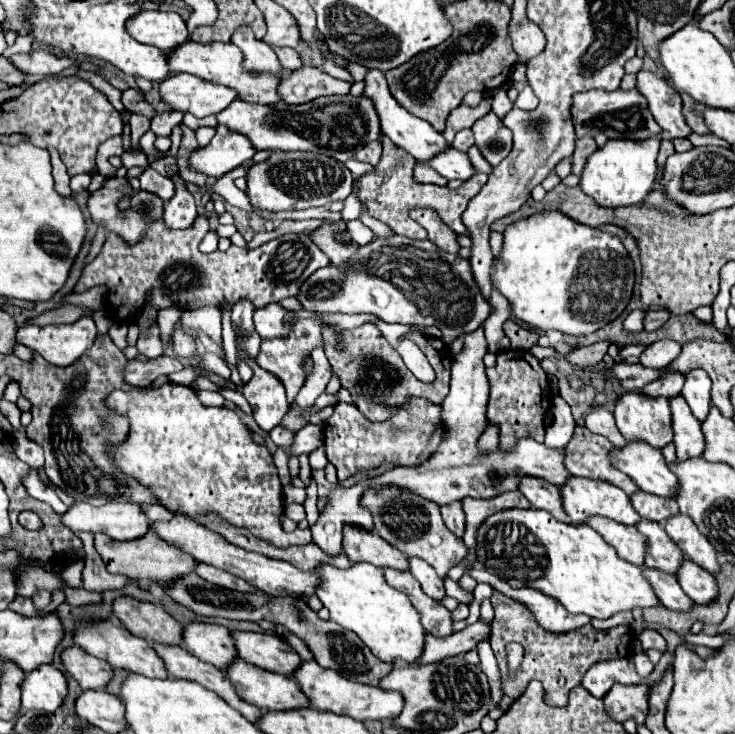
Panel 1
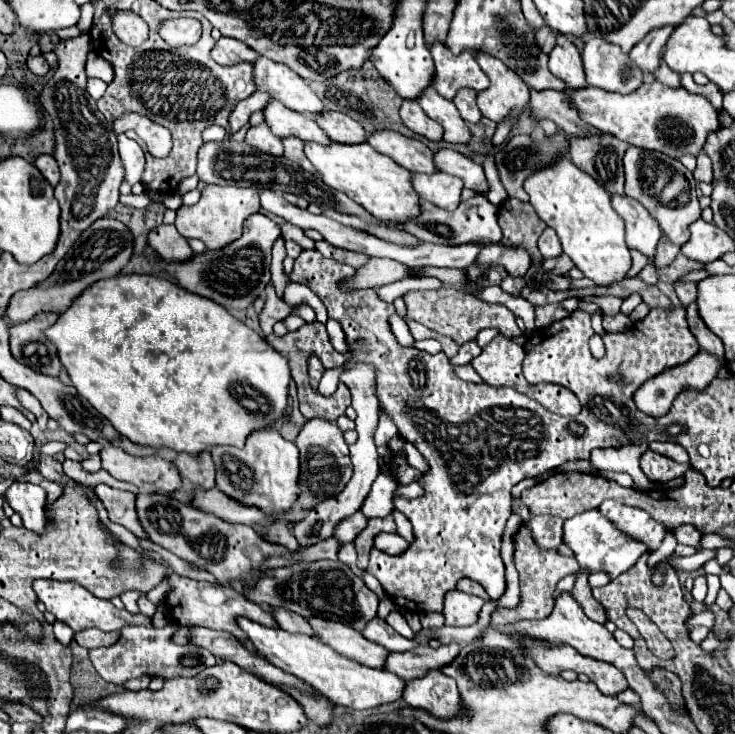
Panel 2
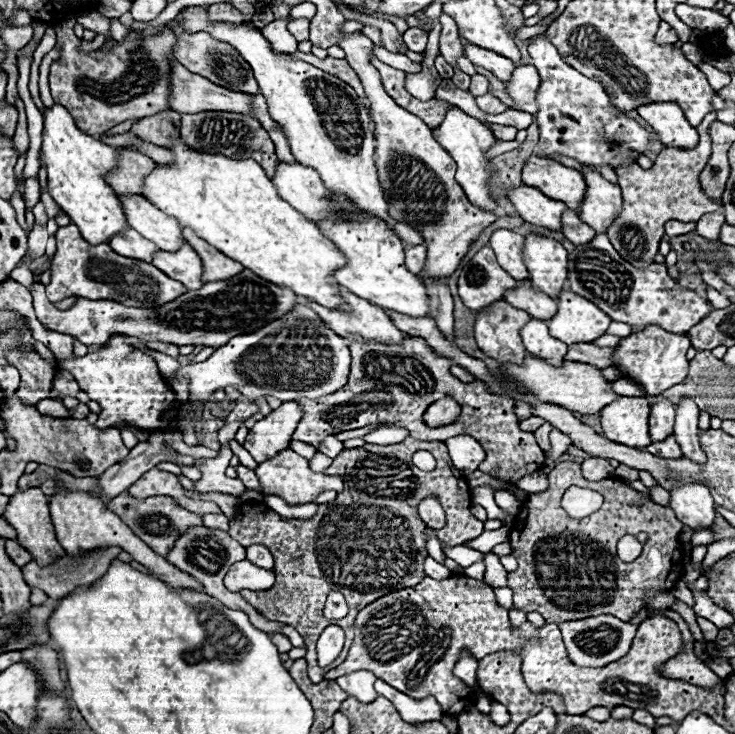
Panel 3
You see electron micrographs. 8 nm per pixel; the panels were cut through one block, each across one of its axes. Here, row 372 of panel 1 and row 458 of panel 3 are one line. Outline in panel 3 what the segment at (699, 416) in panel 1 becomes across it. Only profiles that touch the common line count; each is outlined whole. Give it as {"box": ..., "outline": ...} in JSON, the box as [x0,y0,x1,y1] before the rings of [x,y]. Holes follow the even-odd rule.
{"box":[674,398,706,464],"outline":[[[684,398],[684,402],[680,402],[680,406],[676,406],[674,436],[686,458],[690,458],[696,464],[698,462],[706,464],[706,454],[700,448],[700,440],[698,440],[698,416],[700,416],[698,406],[690,398],[688,400]]]}

